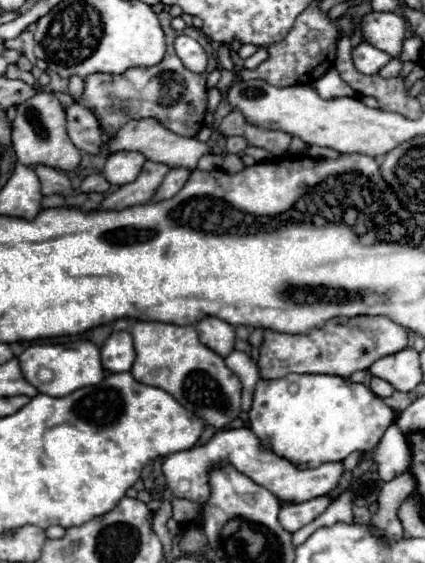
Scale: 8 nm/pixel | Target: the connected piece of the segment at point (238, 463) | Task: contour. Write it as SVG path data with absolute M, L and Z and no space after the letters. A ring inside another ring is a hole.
M230 428L230 430L218 430L208 444L194 446L190 450L174 452L164 458L162 462L162 474L166 478L166 486L176 498L186 498L192 502L198 502L200 508L204 508L210 500L212 488L210 488L210 472L212 468L224 468L234 466L238 472L246 474L252 482L264 486L270 490L280 502L286 504L300 504L318 496L328 494L340 480L344 468L342 462L328 462L318 468L296 468L290 460L276 456L274 452L262 448L260 440L254 436L250 428Z

